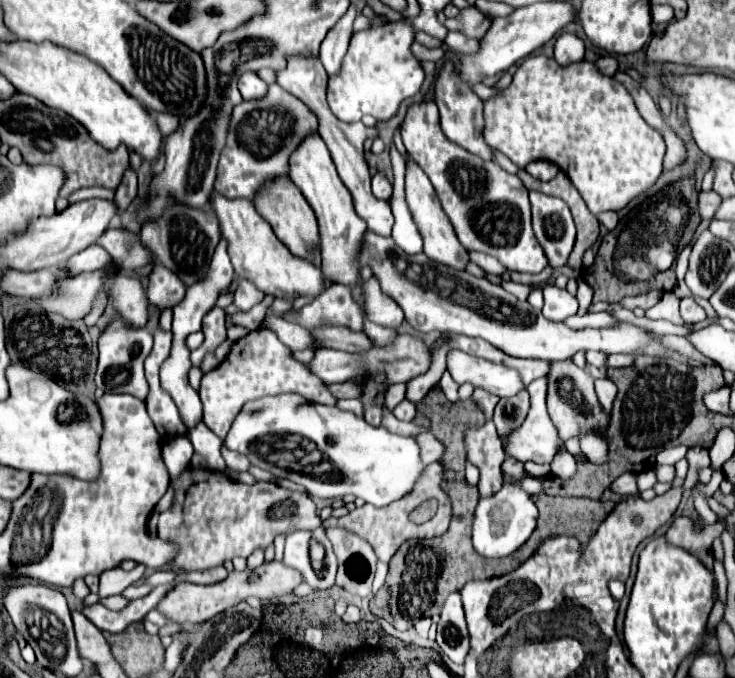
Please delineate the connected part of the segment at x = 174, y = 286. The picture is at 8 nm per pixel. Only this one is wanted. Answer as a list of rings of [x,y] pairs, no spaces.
[[[162,265],[154,267],[154,273],[150,275],[150,285],[148,285],[148,317],[152,315],[154,309],[162,313],[164,309],[170,309],[182,301],[186,293],[186,287],[182,281],[170,271],[164,269]]]

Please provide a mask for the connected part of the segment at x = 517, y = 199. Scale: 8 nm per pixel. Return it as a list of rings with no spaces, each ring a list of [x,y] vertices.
[[[412,105],[408,109],[400,129],[402,141],[412,159],[432,181],[440,205],[454,225],[460,243],[468,251],[480,251],[496,257],[510,271],[540,273],[548,265],[548,259],[532,233],[528,189],[524,183],[516,175],[500,169],[500,165],[482,161],[480,157],[450,143],[442,129],[436,129],[436,121],[432,121],[430,127],[418,127],[418,123],[414,127],[412,115],[418,107],[420,105]]]

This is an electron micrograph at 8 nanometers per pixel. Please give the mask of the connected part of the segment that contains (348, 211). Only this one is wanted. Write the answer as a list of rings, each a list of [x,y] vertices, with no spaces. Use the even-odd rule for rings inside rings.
[[[312,135],[302,141],[302,145],[292,153],[290,157],[290,179],[294,181],[296,187],[300,187],[302,195],[314,209],[318,217],[318,227],[320,227],[320,241],[322,241],[322,273],[328,281],[346,285],[352,289],[354,301],[364,307],[364,279],[360,275],[362,263],[360,255],[364,249],[364,235],[368,231],[368,225],[356,215],[354,203],[350,197],[350,191],[344,187],[340,181],[336,167],[332,163],[332,157],[328,153],[326,143],[322,141],[320,135]]]

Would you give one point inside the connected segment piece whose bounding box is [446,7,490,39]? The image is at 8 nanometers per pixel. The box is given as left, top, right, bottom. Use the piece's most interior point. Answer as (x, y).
(474, 23)

